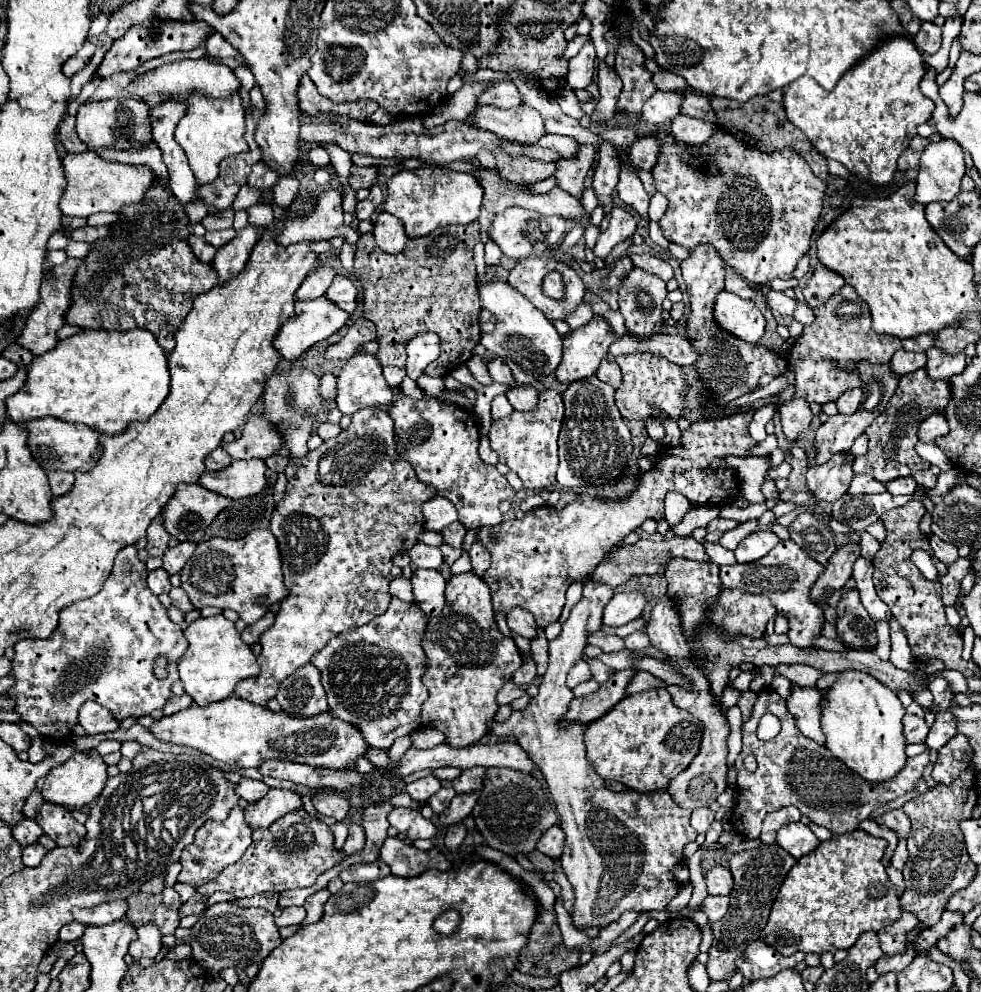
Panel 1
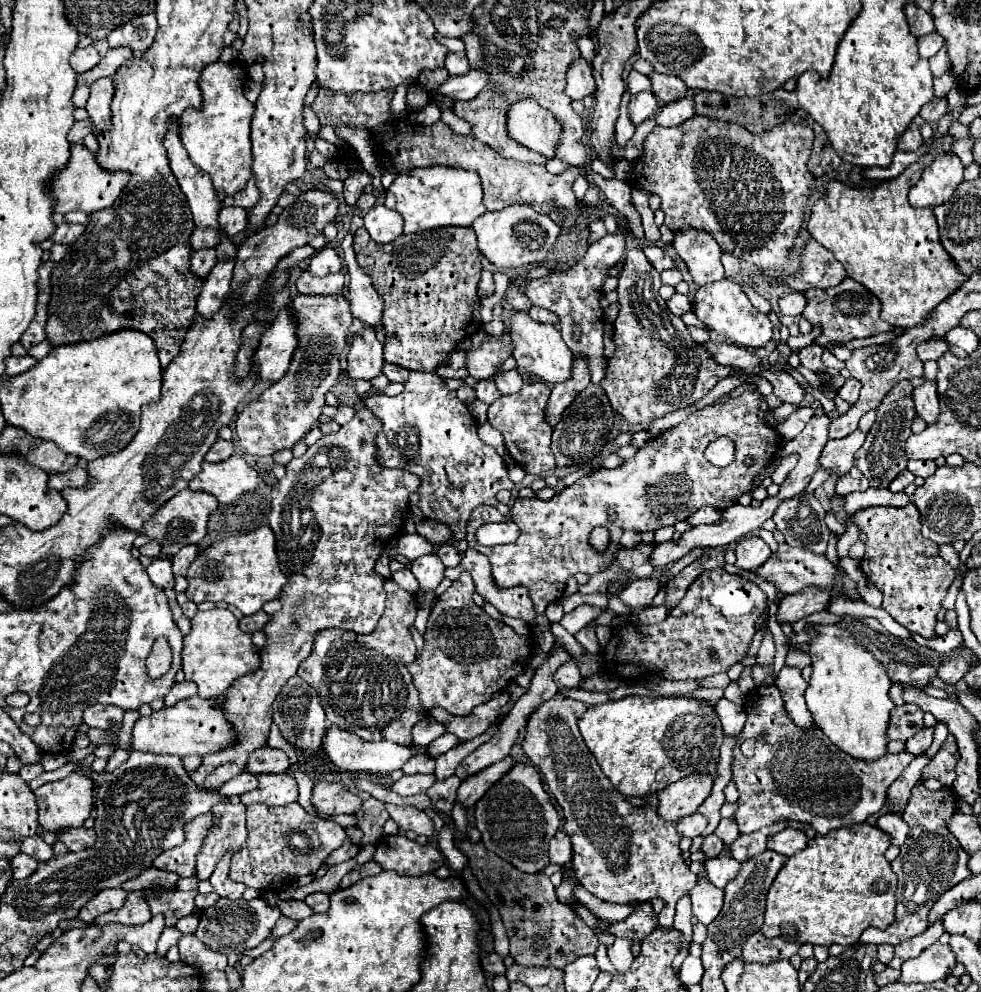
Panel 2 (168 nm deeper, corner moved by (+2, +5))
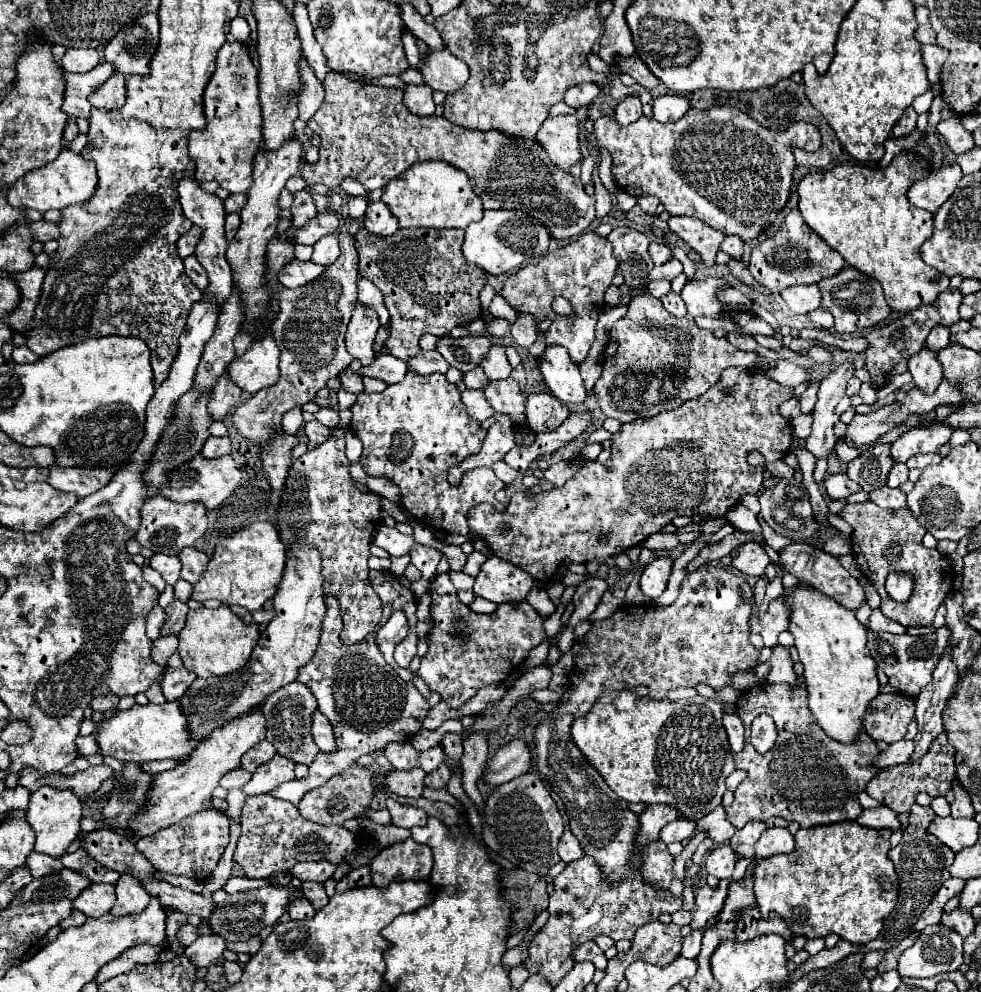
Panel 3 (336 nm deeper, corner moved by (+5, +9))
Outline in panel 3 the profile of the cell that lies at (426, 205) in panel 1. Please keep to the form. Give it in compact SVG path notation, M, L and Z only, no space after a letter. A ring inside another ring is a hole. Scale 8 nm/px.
M420 162L404 172L402 178L390 180L384 188L382 202L388 204L398 218L400 228L466 228L470 222L480 220L482 202L472 192L468 176L444 162Z

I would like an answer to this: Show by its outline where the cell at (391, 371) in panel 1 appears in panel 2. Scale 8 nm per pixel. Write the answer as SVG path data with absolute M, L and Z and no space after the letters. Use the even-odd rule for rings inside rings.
M383 364L383 374L391 380L391 382L407 382L409 370L407 368L399 368L397 364Z

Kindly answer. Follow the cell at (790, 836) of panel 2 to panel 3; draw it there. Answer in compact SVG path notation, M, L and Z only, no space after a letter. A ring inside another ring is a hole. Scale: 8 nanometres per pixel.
M768 828L760 840L754 844L756 858L768 858L774 854L784 854L794 850L794 836L788 828Z

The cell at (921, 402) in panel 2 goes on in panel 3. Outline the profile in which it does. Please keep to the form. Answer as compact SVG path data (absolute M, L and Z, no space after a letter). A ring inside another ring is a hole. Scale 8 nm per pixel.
M924 346L916 356L912 356L912 360L908 360L908 372L912 374L914 384L920 390L924 390L926 394L932 394L942 380L942 368L940 368L938 354Z

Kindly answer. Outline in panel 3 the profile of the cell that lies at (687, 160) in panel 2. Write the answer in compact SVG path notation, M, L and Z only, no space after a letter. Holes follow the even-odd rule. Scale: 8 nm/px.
M714 106L710 110L690 108L678 122L656 122L640 116L636 122L622 126L602 116L594 120L596 140L612 156L612 174L618 188L632 196L656 196L672 216L694 216L724 232L736 234L744 242L754 242L778 216L790 196L792 172L796 168L790 146L814 152L820 148L820 132L808 122L796 122L786 132L772 132L732 106Z

